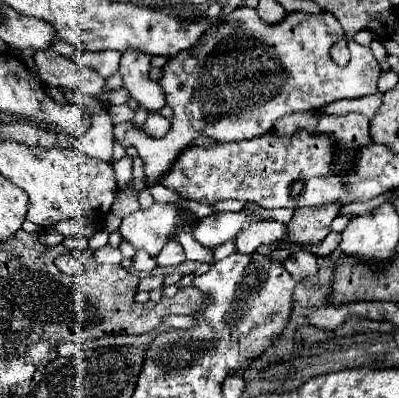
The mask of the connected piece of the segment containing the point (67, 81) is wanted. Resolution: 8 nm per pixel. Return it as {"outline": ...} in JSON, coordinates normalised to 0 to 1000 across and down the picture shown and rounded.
{"outline":[[[128,123],[93,128],[83,148],[93,183],[128,219],[178,219],[233,244],[253,244],[268,219],[248,183],[223,168],[198,168],[183,148],[158,143]]]}

